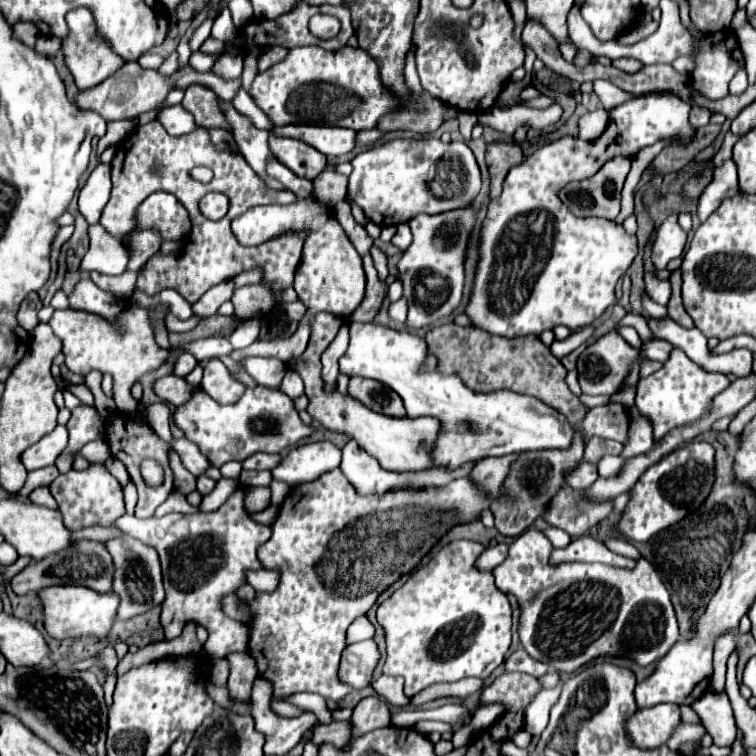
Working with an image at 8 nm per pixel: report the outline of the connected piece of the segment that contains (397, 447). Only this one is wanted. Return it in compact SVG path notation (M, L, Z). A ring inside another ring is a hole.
M320 314L320 318L312 320L312 336L308 342L308 348L302 356L290 360L290 368L296 370L306 384L306 396L310 398L308 412L312 418L316 418L324 428L344 432L346 436L354 438L364 450L368 450L372 456L378 458L380 466L390 472L422 472L434 468L432 448L436 446L438 434L442 432L442 424L436 418L422 416L422 418L390 418L384 414L376 414L368 408L364 408L358 400L350 396L342 396L338 390L328 394L324 392L324 382L320 378L320 356L328 348L328 344L334 340L338 328L342 326L340 318L334 318L330 314Z

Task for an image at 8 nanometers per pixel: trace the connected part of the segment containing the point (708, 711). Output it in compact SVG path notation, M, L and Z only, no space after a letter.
M726 692L704 694L698 702L692 704L692 708L702 718L702 724L706 726L716 746L730 746L734 742L736 724L734 724L734 714Z

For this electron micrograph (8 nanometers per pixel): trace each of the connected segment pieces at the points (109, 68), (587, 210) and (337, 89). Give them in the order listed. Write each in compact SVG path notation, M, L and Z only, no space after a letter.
M76 8L66 14L66 22L68 22L70 34L68 34L68 38L62 40L62 52L66 56L66 66L70 68L74 82L80 90L90 90L90 88L102 84L102 80L110 78L118 68L122 68L124 60L118 54L114 54L110 50L110 46L96 36L96 24L92 20L90 10Z
M612 158L592 178L570 182L562 190L562 202L574 216L598 216L614 220L620 214L620 192L630 170L628 158Z
M318 46L292 48L282 62L256 76L252 94L256 94L258 108L278 126L342 126L356 132L376 128L386 114L404 110L412 102L386 90L378 62L364 48L352 46L344 46L338 52L328 52Z

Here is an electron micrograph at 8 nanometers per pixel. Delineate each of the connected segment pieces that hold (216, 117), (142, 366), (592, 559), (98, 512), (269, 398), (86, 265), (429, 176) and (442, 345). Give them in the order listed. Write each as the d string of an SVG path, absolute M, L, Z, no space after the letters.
M202 84L188 86L182 106L194 116L198 126L222 128L226 132L232 132L232 126L226 120L224 110L220 108L220 98L210 88L206 88Z
M128 306L120 312L116 320L106 320L98 314L90 314L84 310L56 310L50 318L50 326L54 334L62 340L62 352L66 356L66 366L74 374L86 376L90 370L98 370L102 374L114 376L114 400L120 410L132 412L138 408L138 400L132 396L132 386L144 374L160 368L166 358L168 350L162 350L154 342L154 332L150 326L150 308Z
M580 536L574 538L566 548L554 550L552 554L554 562L586 562L586 563L602 563L610 564L610 566L618 566L618 568L634 568L636 560L634 558L626 558L620 556L612 550L608 550L602 542L590 538L590 536Z
M92 464L88 470L70 470L68 474L60 474L52 484L50 484L50 492L54 496L54 500L58 502L58 508L64 516L64 524L70 530L82 530L88 526L112 526L114 520L118 520L124 514L124 496L122 496L122 486L118 484L118 480L108 474L104 470L102 464Z
M246 386L242 398L228 406L220 406L204 390L198 388L186 404L176 408L174 422L178 424L178 428L184 430L184 436L188 440L200 446L202 454L216 468L230 460L242 462L246 460L246 456L252 456L256 452L280 454L282 450L290 448L292 444L314 432L312 426L300 420L294 400L282 394L280 388L268 386Z
M100 224L90 226L90 250L82 258L80 270L98 271L107 275L126 272L128 252L118 238L112 238Z
M394 138L390 142L384 142L378 148L360 152L360 188L350 186L346 198L360 206L368 220L372 220L378 226L394 226L408 222L416 214L440 214L454 208L464 208L470 204L476 194L480 192L480 168L476 164L476 158L472 150L466 146L466 142L450 142L444 144L442 140L428 138L428 140L404 140Z
M444 324L436 326L426 334L430 354L436 354L440 360L438 370L442 374L456 374L468 388L478 392L492 392L492 390L514 390L518 394L530 394L544 404L556 408L564 414L572 424L582 420L588 412L584 404L580 404L578 396L570 392L564 384L566 370L558 358L552 356L550 364L550 348L540 342L538 336L518 336L518 338L502 338L492 336L480 328L472 326L458 326L458 324Z

